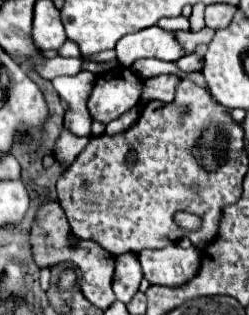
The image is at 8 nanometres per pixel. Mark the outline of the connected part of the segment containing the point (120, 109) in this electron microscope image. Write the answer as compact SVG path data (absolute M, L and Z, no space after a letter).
M117 65L95 79L87 99L89 113L95 121L109 123L139 103L143 81L131 69Z

